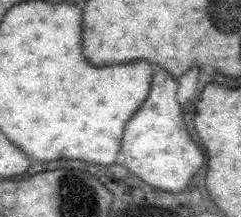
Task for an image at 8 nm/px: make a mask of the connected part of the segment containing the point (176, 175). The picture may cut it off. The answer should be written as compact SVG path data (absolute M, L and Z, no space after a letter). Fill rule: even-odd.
M161 68L153 70L155 72L150 76L149 92L145 100L139 104L131 120L127 118L125 126L122 126L121 158L123 166L145 184L163 188L165 192L175 192L175 188L183 188L191 174L199 170L203 164L203 154L189 138L183 124L183 110L175 101L176 80Z

